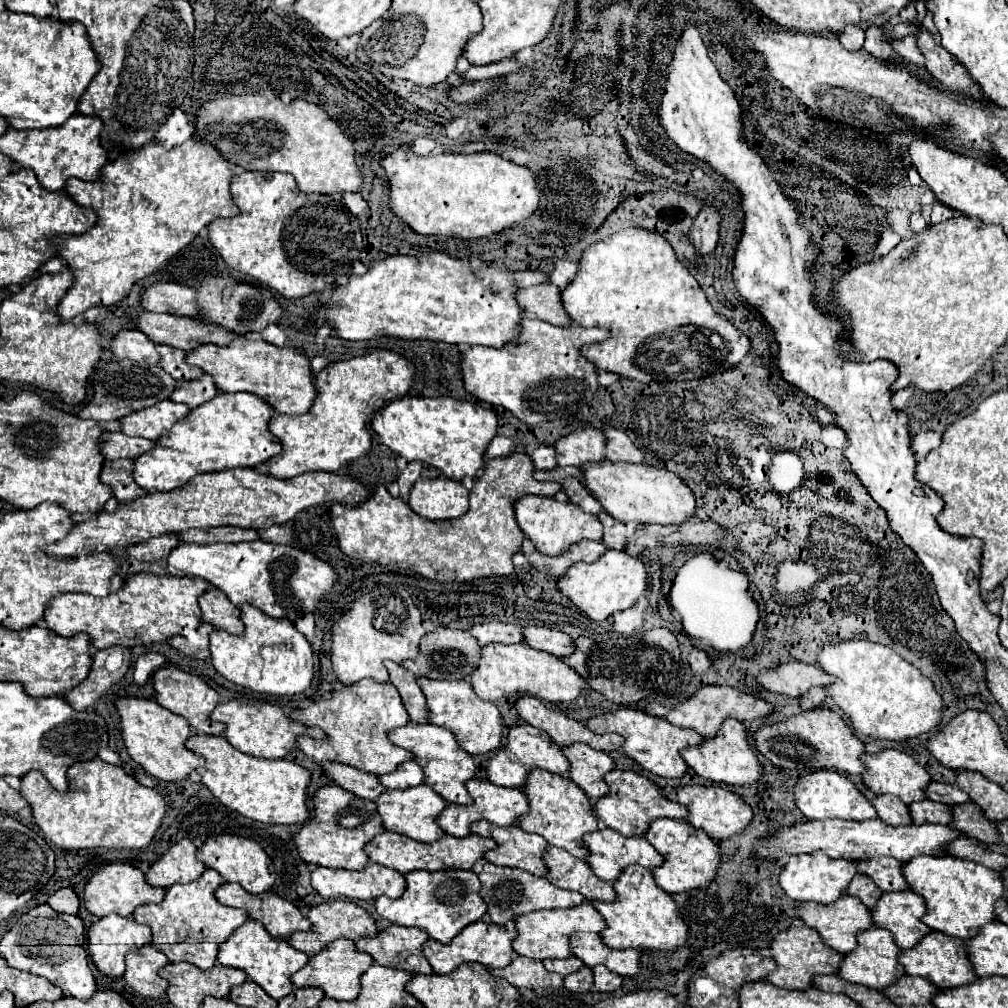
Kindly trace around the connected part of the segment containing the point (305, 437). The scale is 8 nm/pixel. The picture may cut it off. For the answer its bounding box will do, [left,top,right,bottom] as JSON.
[266,350,414,478]

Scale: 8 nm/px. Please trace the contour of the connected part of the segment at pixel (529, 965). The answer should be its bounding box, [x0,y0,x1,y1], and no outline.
[490,956,564,988]

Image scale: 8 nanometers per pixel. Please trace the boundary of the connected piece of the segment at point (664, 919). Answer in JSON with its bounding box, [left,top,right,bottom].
[590,866,688,950]

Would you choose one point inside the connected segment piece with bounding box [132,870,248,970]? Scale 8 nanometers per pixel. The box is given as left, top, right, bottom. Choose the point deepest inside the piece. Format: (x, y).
(190, 919)

